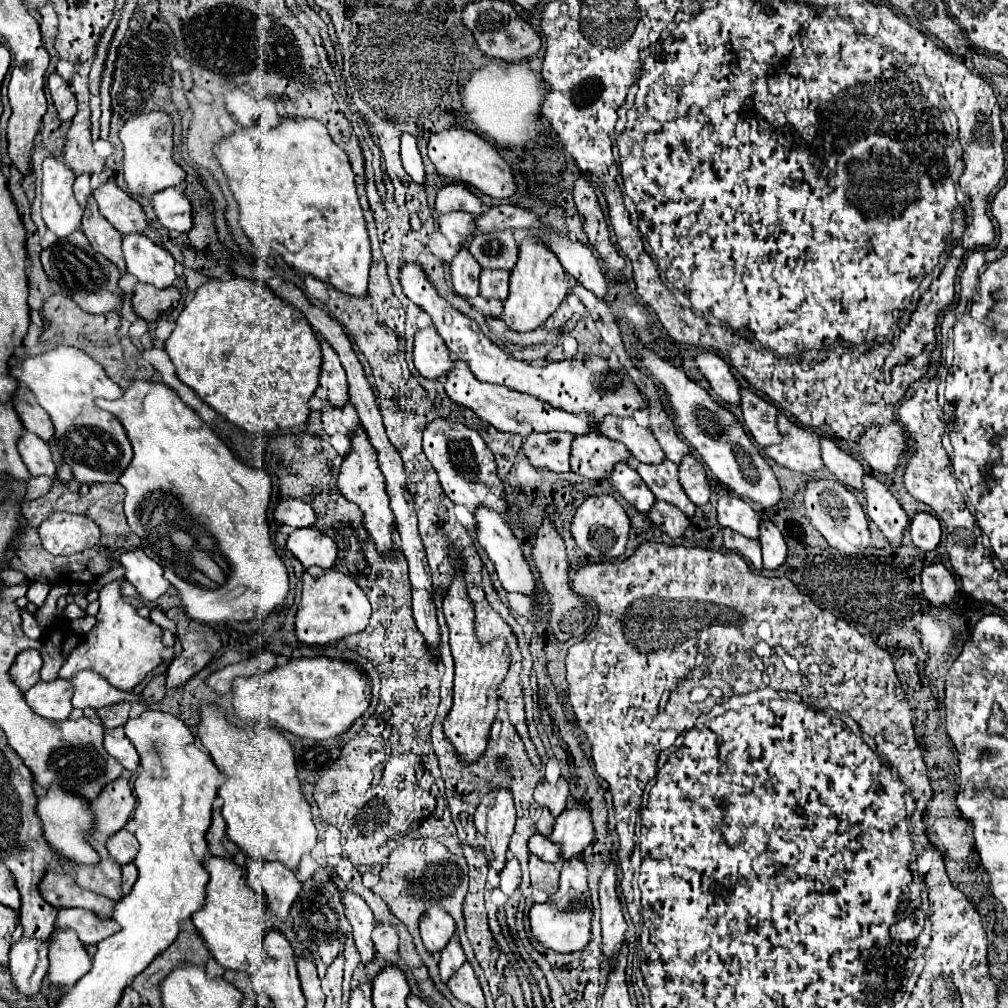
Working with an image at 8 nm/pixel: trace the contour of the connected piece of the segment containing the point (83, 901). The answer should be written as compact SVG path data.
M60 865L50 867L46 871L46 877L42 879L42 897L50 901L54 907L84 907L90 911L96 911L100 917L110 917L114 911L114 901L90 893L74 883L74 877L68 875Z

